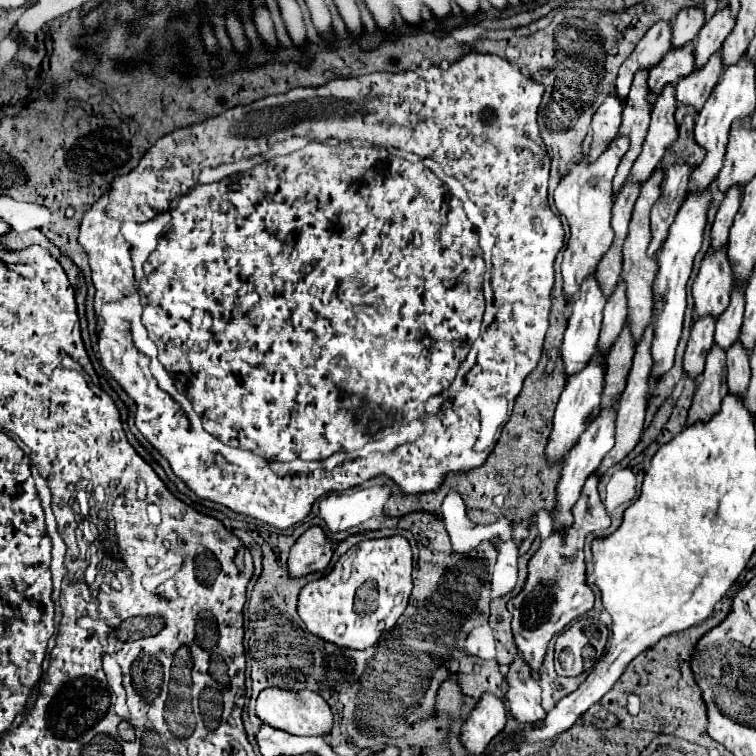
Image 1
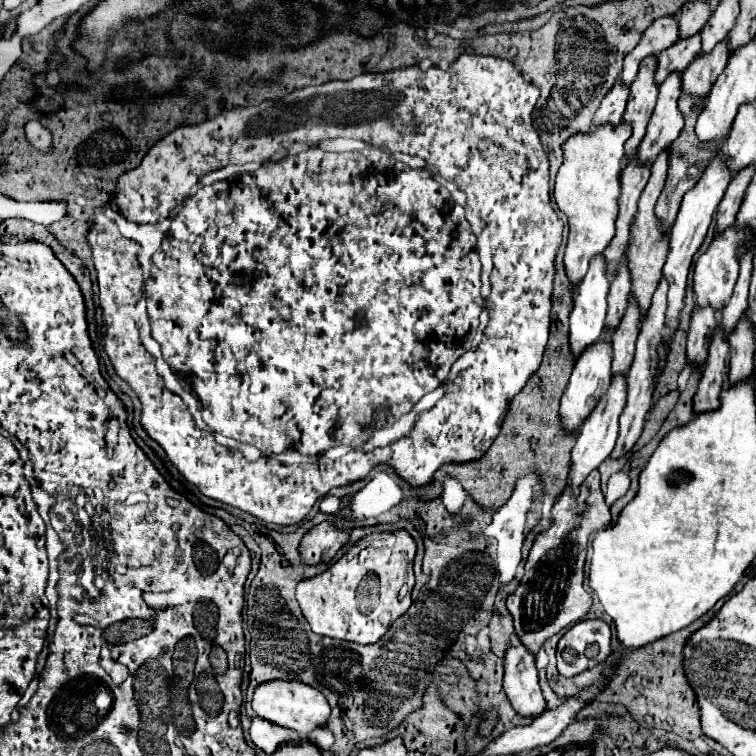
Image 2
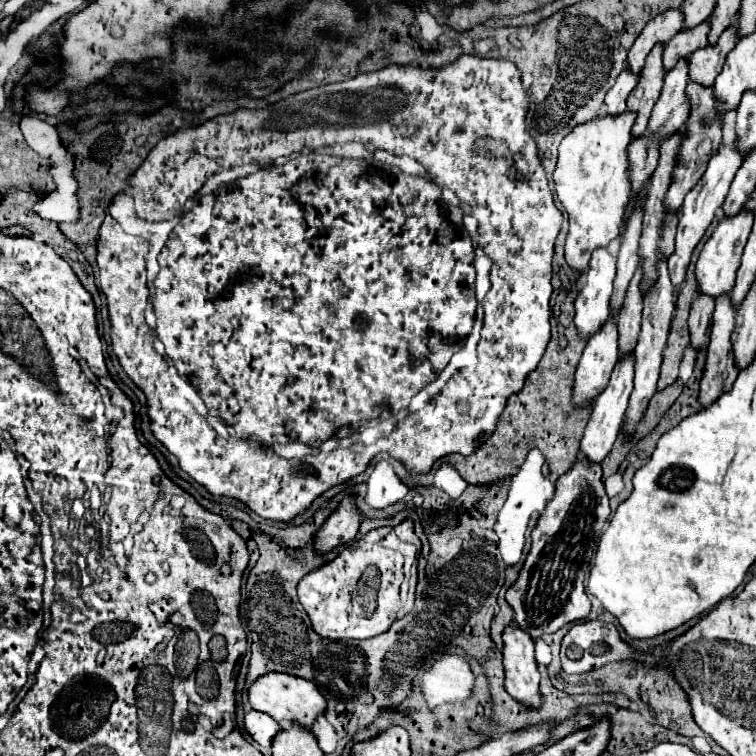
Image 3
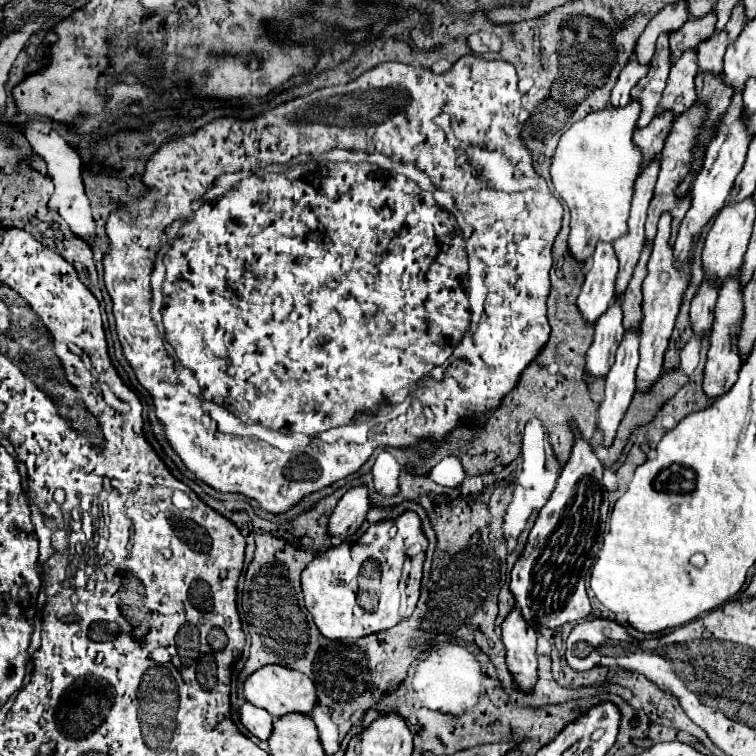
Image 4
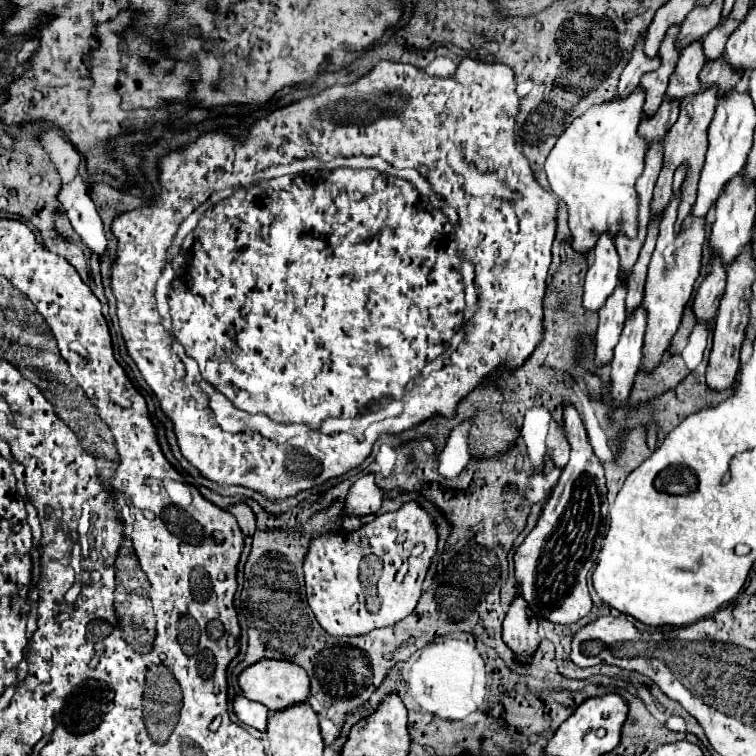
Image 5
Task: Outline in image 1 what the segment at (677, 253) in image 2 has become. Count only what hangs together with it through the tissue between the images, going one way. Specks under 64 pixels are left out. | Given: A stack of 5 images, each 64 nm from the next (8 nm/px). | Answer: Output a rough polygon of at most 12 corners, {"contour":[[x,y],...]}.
{"contour":[[710,188],[688,198],[656,252],[650,378],[674,364]]}

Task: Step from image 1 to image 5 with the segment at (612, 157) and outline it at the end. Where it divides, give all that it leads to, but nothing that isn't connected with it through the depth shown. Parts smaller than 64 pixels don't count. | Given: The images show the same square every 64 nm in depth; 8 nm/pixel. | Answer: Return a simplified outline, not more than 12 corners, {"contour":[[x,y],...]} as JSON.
{"contour":[[644,92],[592,106],[546,158],[572,248],[636,236]]}

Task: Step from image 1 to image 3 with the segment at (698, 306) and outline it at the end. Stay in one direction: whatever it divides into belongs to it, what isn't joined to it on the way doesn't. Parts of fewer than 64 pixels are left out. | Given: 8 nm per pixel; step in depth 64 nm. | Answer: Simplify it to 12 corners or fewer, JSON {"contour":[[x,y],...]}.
{"contour":[[754,216],[722,218],[696,262],[698,292],[732,292]]}

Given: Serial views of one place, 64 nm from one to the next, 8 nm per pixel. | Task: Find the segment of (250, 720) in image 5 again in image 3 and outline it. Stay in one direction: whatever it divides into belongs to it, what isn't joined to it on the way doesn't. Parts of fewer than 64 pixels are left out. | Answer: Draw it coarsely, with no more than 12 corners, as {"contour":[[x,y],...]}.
{"contour":[[248,712],[246,722],[250,734],[260,746],[270,748],[282,730],[266,714]]}

